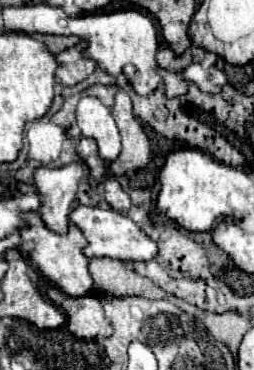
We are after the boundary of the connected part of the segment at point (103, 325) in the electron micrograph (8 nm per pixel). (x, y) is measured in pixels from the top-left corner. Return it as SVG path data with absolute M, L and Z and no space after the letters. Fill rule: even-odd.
M52 287L46 295L62 307L68 317L68 331L78 339L106 339L114 333L110 321L104 315L100 299L86 295L86 297L70 297L64 291Z

